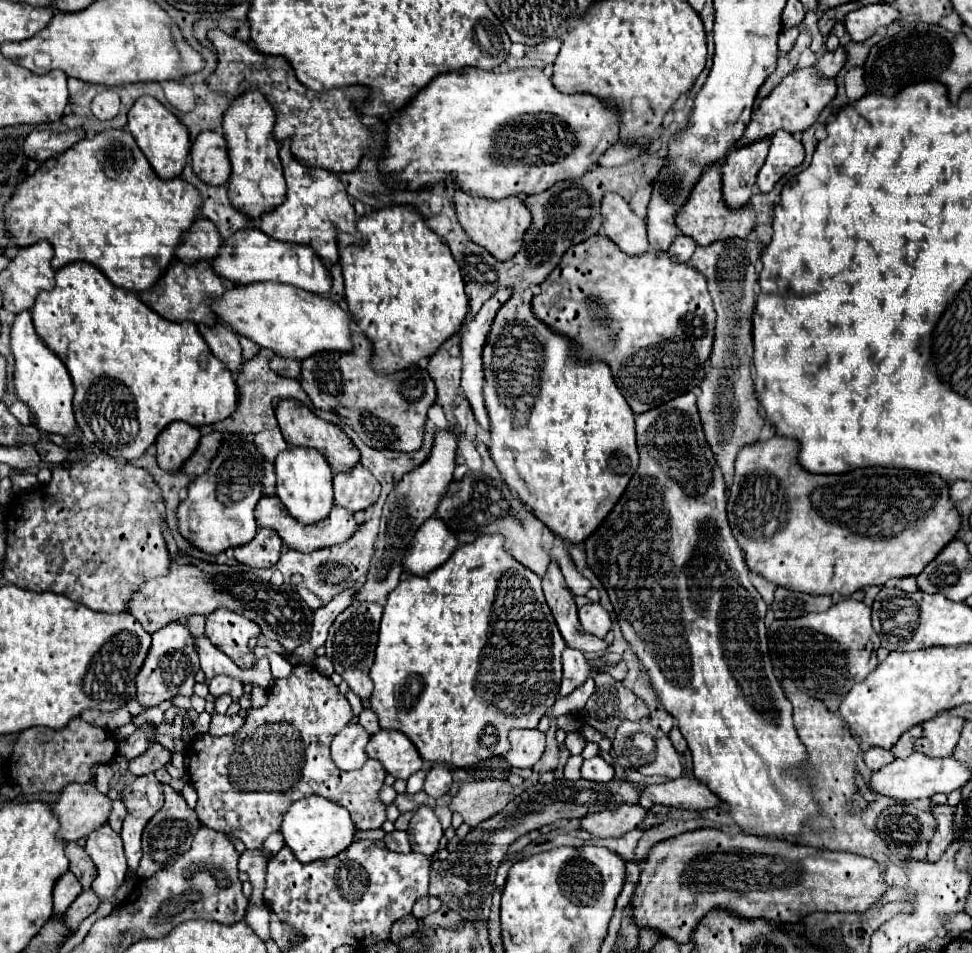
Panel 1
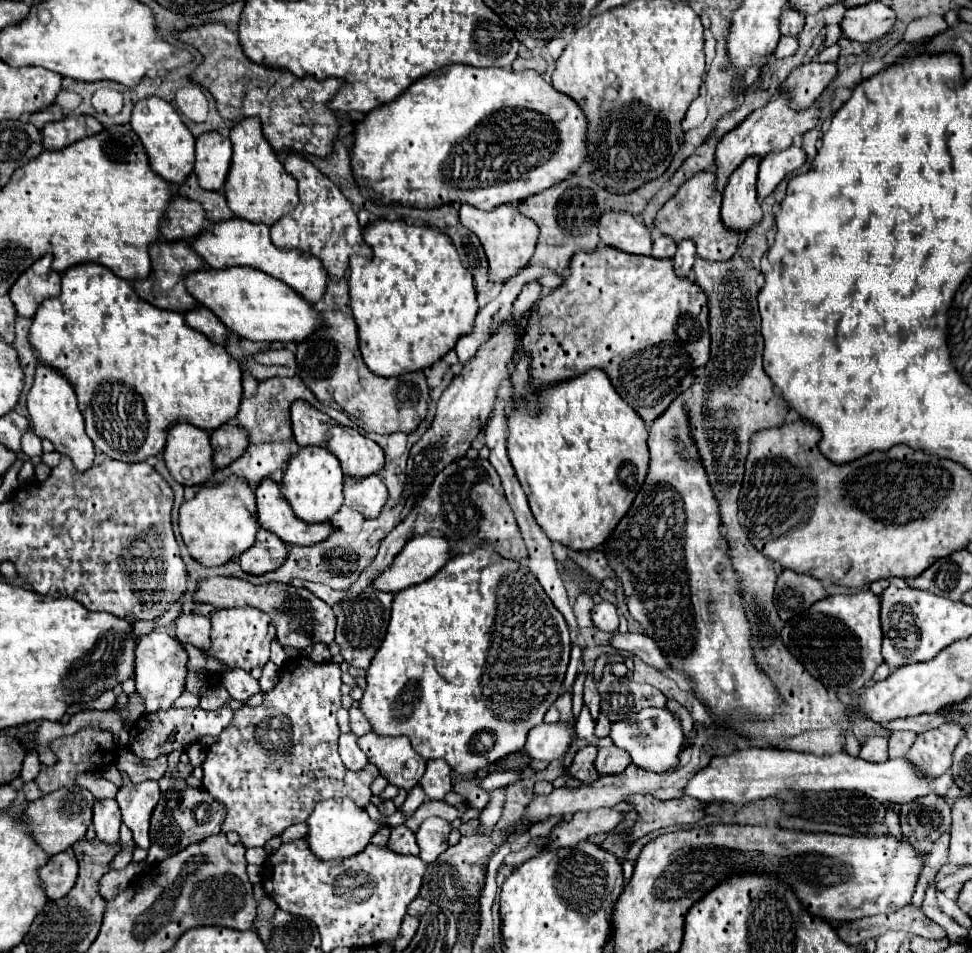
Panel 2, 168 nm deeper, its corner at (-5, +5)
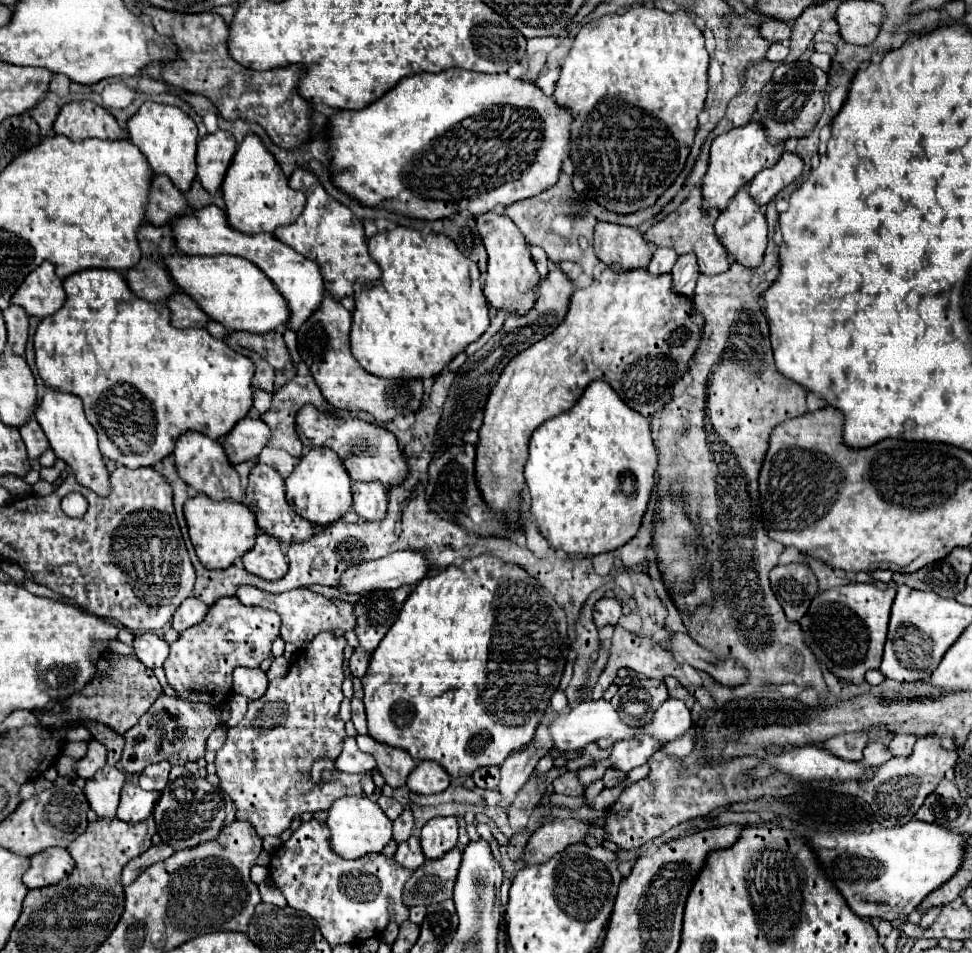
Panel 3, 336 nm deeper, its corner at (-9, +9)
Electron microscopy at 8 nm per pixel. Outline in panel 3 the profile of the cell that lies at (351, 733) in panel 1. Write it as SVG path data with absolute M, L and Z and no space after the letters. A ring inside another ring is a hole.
M346 738L342 752L336 760L336 768L340 772L348 772L348 774L362 774L366 770L374 770L376 762L370 754L364 754L358 746L356 746L356 738Z

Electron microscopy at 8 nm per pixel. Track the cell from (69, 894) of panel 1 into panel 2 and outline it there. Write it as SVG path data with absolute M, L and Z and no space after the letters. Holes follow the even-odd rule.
M60 852L56 856L50 856L50 862L38 868L38 874L46 898L58 900L64 898L74 886L78 878L78 862L74 860L72 852Z

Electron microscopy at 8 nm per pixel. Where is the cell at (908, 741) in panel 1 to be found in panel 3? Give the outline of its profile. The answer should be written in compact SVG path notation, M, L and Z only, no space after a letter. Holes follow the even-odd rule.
M894 734L888 748L890 748L892 756L910 756L914 742L916 742L914 734Z

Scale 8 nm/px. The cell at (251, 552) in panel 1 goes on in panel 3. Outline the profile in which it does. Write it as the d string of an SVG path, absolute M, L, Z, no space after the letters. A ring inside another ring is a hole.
M258 534L256 546L242 556L244 568L264 580L278 580L288 572L288 560L280 548L280 540L270 534Z

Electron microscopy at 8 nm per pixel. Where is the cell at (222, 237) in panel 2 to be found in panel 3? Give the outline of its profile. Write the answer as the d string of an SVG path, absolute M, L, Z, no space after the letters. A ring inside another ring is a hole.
M206 206L196 210L194 214L186 214L182 222L172 222L174 226L174 240L178 242L178 250L190 256L216 256L216 254L234 254L240 258L246 258L254 262L274 284L278 284L278 290L282 296L286 296L286 302L292 310L290 324L286 328L298 330L300 324L310 318L314 310L318 310L322 298L324 298L324 280L320 266L308 260L306 256L294 252L290 246L280 242L274 234L244 234L240 230L234 230L228 220L226 212L218 206Z

